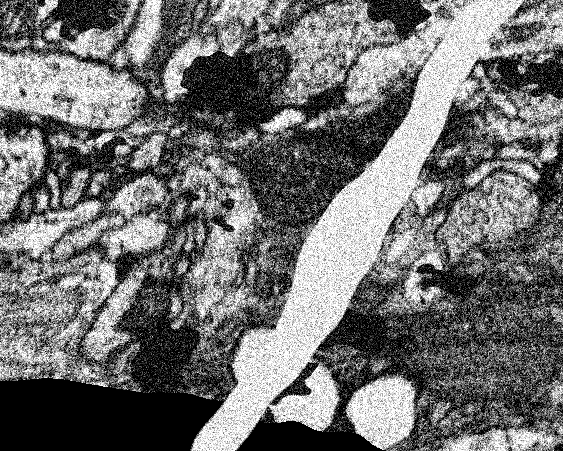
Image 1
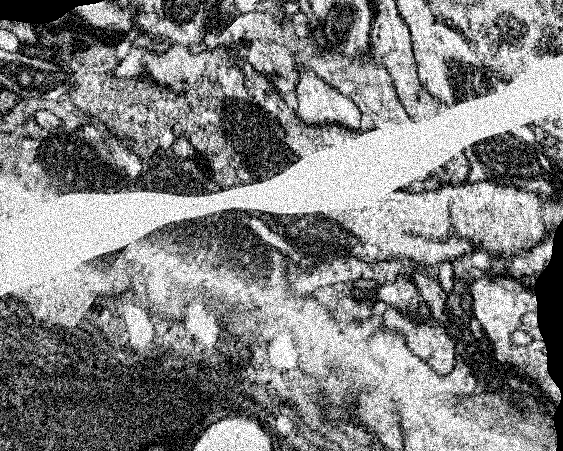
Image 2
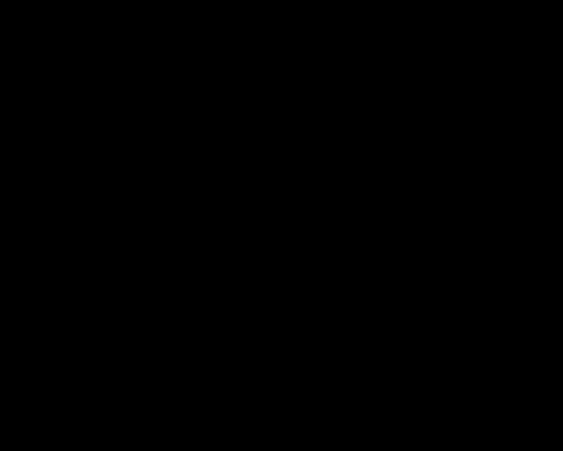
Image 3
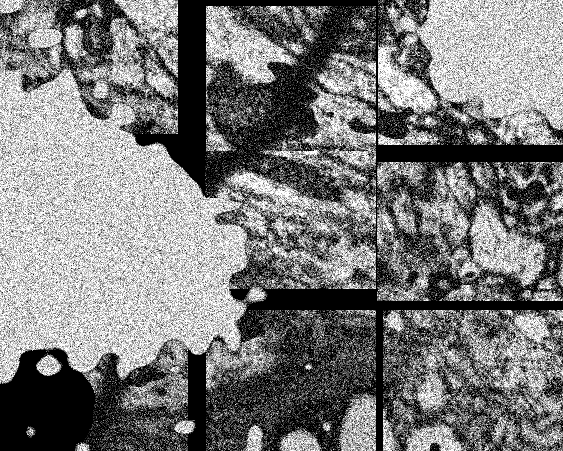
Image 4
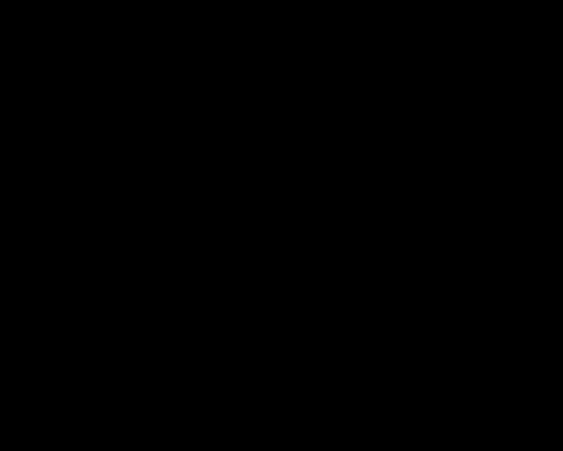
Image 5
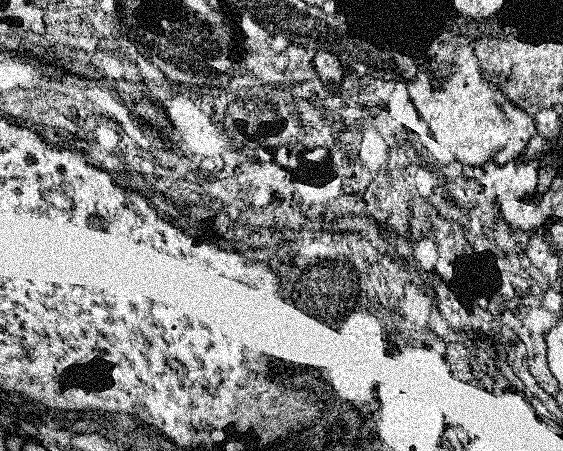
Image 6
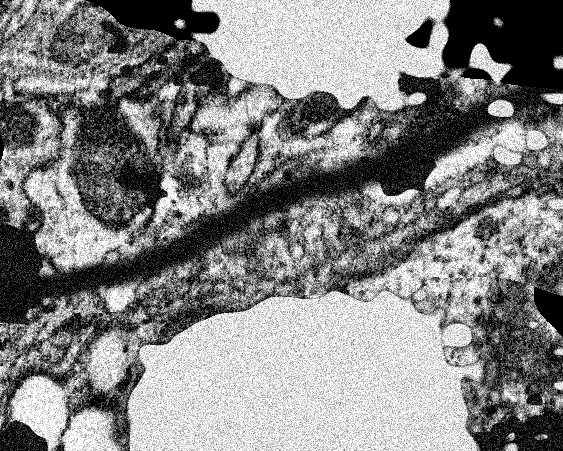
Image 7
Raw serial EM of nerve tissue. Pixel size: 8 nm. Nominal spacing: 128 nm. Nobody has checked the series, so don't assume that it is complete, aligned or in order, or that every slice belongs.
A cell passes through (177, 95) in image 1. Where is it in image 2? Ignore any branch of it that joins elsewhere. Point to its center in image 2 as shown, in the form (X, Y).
(318, 105)

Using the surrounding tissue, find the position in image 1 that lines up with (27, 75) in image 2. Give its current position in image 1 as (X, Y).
(506, 31)

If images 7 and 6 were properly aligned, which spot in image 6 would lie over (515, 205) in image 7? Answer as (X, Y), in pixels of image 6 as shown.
(45, 132)

